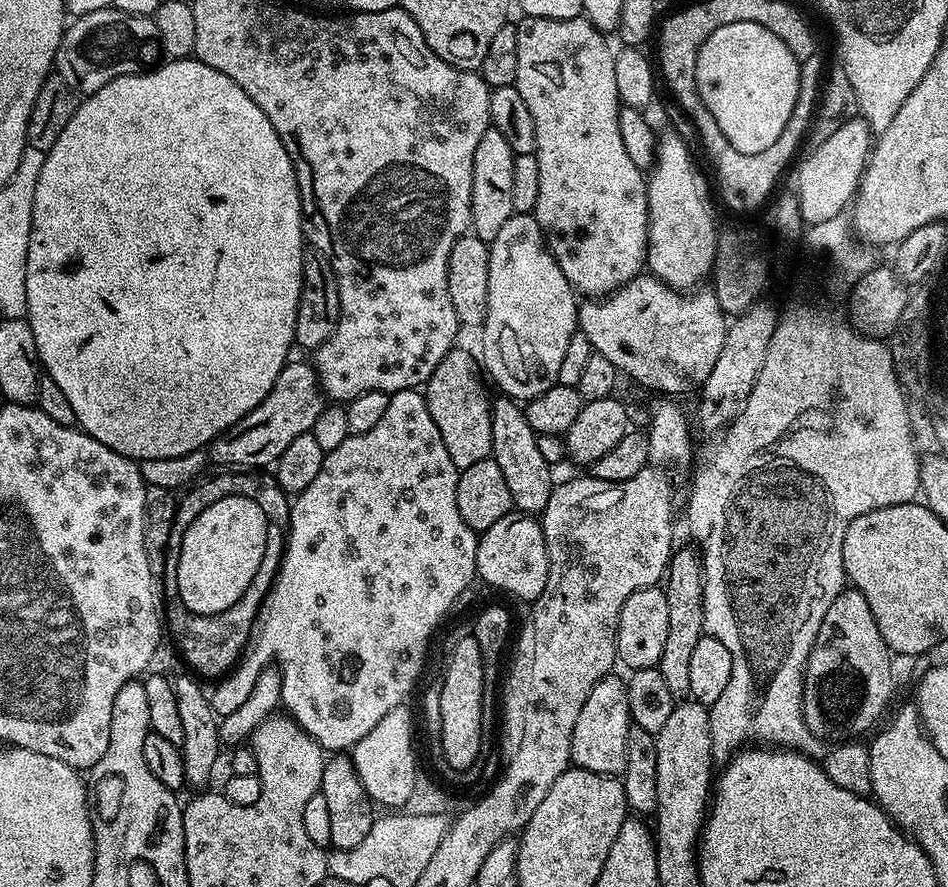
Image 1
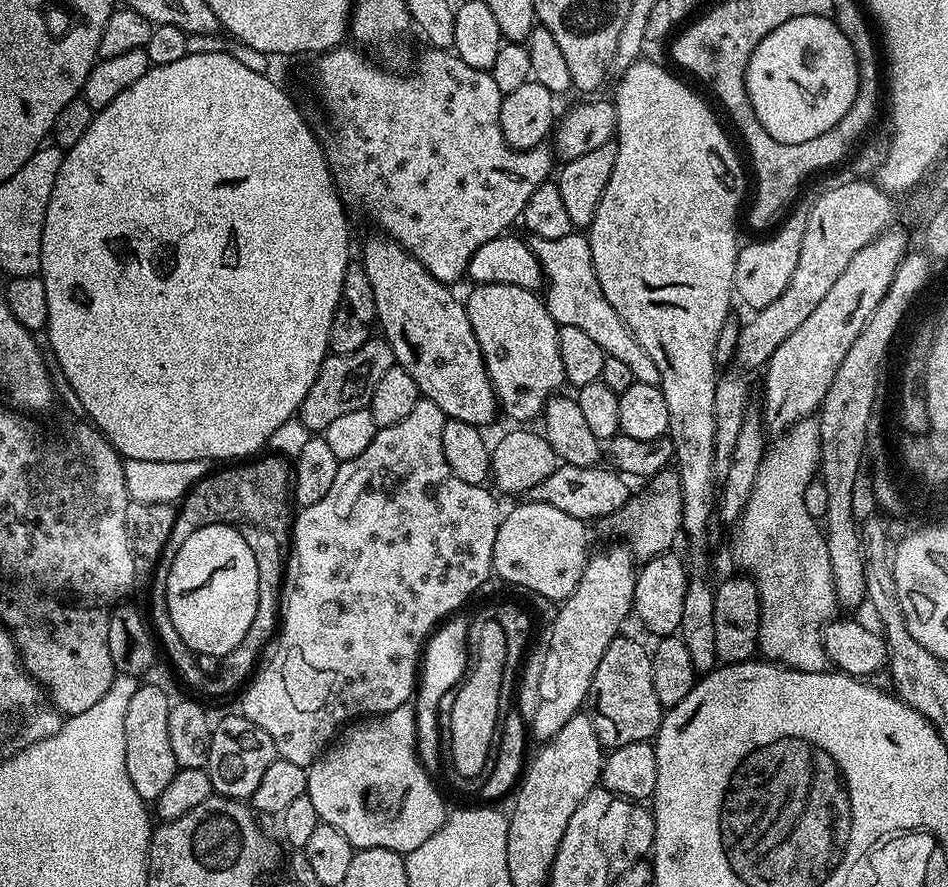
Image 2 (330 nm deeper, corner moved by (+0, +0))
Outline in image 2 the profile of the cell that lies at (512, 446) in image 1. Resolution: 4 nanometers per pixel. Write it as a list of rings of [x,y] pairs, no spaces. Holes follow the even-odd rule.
[[[375,234],[364,244],[362,263],[366,270],[366,278],[370,278],[370,286],[374,289],[374,306],[378,328],[383,339],[392,348],[396,364],[414,378],[421,397],[433,400],[443,410],[445,417],[458,422],[470,422],[477,426],[485,426],[498,416],[496,395],[484,365],[484,355],[480,353],[478,342],[474,338],[474,330],[470,326],[468,309],[458,297],[452,293],[449,285],[434,278],[422,266],[418,258],[414,258],[401,244],[383,234]]]

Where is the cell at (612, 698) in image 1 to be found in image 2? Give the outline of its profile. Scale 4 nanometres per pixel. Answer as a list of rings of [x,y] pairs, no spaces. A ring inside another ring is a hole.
[[[621,634],[606,646],[598,670],[590,682],[586,715],[594,726],[594,734],[605,749],[630,746],[634,742],[651,741],[660,729],[662,709],[658,696],[654,694],[652,681],[652,657],[649,649],[643,648],[627,634]]]

